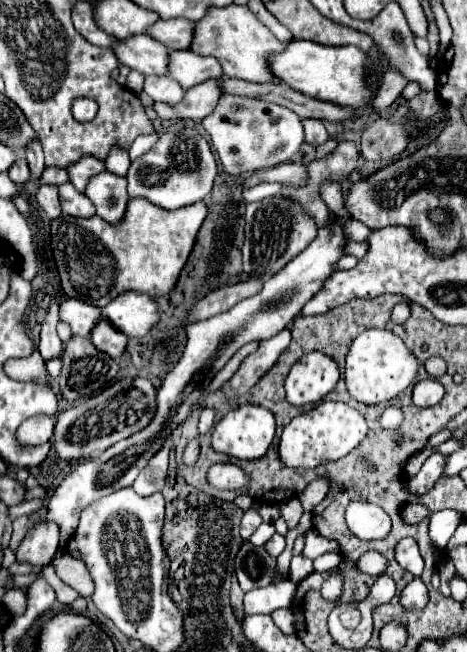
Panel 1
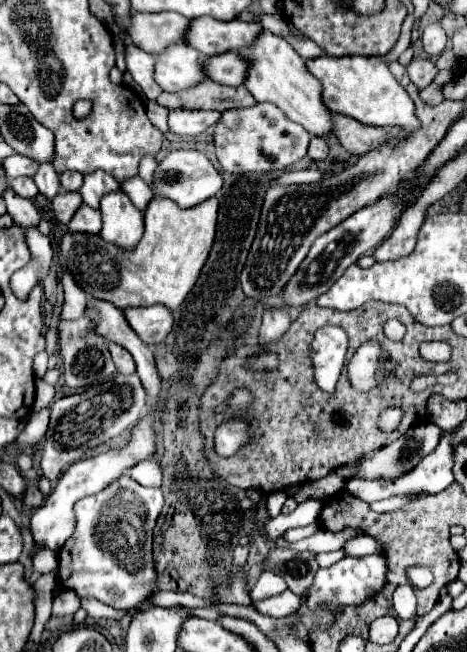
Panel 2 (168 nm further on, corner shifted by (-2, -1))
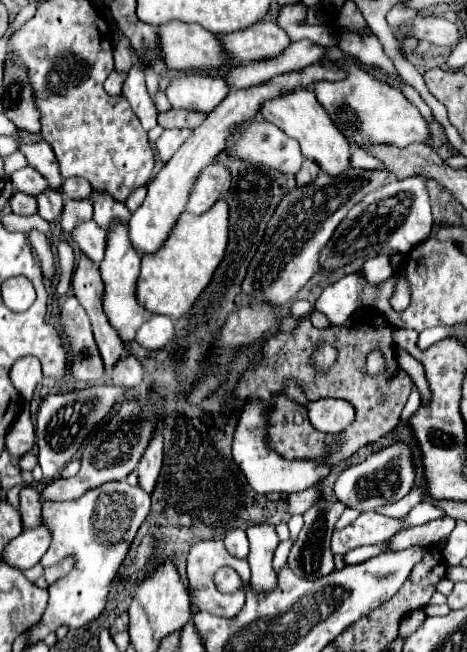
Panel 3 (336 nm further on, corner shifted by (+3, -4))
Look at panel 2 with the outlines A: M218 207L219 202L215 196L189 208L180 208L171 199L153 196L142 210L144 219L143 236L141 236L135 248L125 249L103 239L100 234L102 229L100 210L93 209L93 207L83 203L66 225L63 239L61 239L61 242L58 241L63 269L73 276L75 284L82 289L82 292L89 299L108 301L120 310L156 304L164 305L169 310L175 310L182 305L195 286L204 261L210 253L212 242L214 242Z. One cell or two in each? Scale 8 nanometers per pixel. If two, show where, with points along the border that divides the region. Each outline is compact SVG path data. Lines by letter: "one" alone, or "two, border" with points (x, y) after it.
A: two, border (66, 227), (70, 230), (99, 234)

